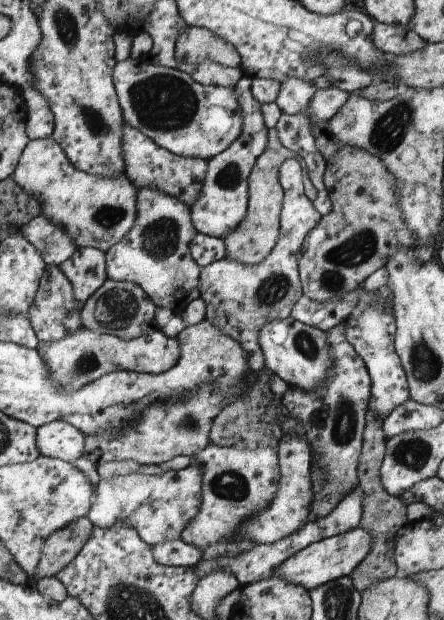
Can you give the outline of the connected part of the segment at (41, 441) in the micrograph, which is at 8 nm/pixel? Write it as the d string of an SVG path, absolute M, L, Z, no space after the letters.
M53 421L36 428L35 444L39 455L70 463L82 455L84 434L71 423Z

